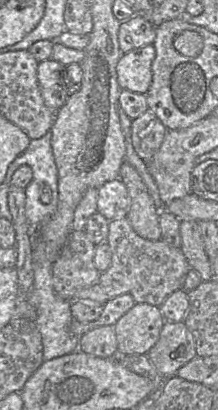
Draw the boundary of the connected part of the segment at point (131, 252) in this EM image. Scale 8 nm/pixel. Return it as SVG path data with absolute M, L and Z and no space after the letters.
M126 216L109 221L106 239L111 250L110 266L99 276L99 284L108 300L122 294L130 294L135 303L160 307L174 291L181 289L190 267L180 247L163 241L151 241L140 237Z

